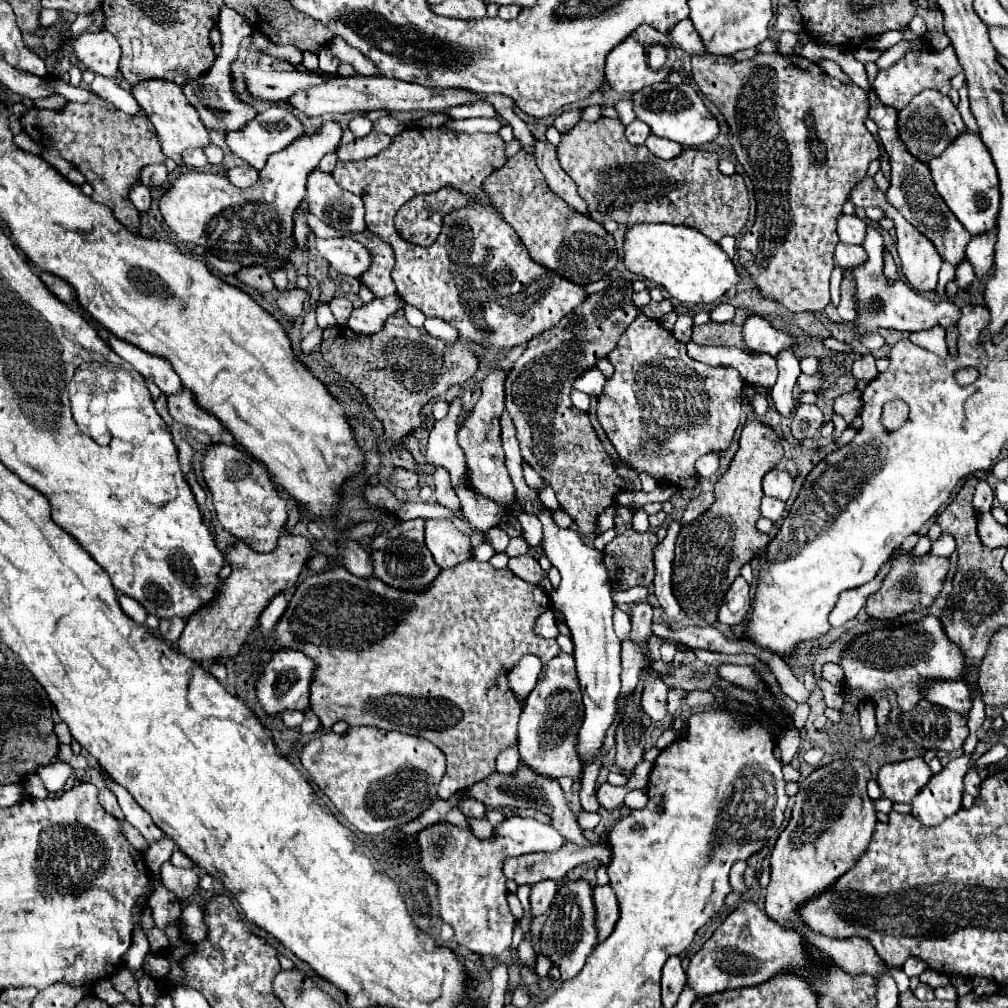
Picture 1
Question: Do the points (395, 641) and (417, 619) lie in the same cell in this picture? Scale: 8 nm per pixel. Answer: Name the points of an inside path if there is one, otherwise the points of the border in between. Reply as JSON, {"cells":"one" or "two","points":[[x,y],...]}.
{"cells":"one","points":[[408,631]]}

